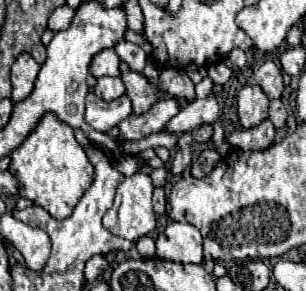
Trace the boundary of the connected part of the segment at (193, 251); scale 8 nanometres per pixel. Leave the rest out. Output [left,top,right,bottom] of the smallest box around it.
[157,221,203,263]

